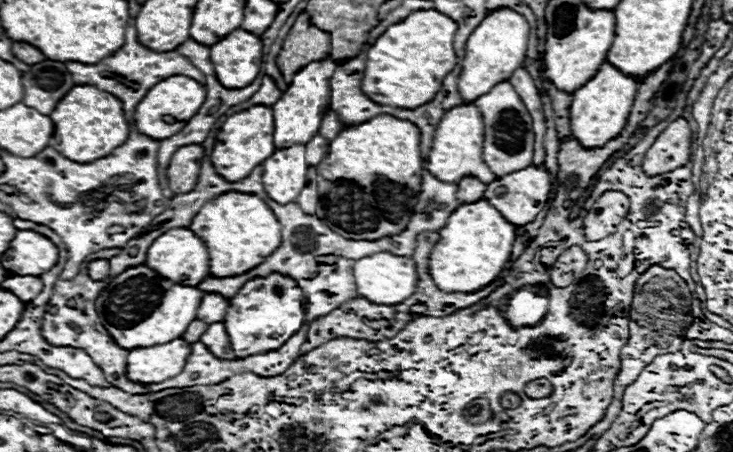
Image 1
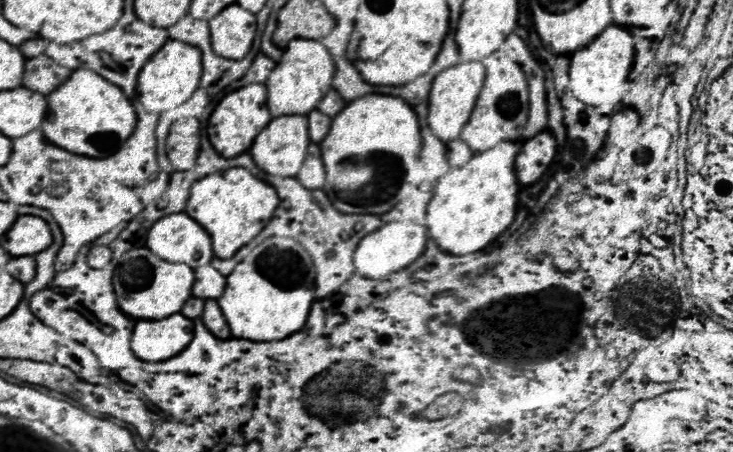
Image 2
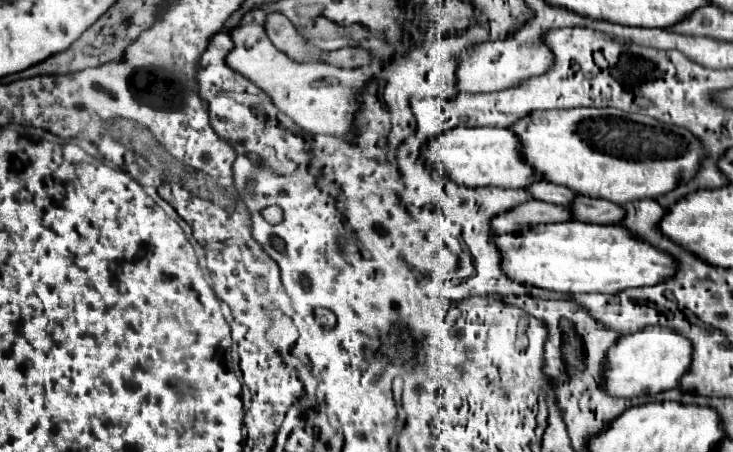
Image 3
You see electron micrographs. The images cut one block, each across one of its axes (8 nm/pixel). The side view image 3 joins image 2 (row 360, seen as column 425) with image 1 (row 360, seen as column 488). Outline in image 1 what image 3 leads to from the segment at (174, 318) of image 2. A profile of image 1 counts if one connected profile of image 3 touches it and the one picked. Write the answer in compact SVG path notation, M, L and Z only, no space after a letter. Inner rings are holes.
M176 338L162 346L130 350L126 378L130 378L130 382L136 384L164 382L182 372L188 356L190 356L190 344L182 338ZM144 352L154 352L154 354L144 354Z

